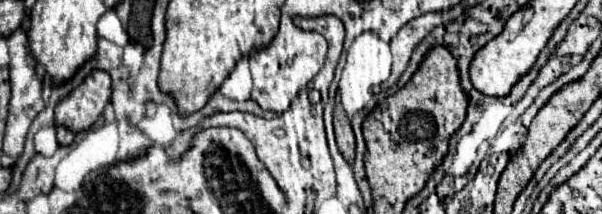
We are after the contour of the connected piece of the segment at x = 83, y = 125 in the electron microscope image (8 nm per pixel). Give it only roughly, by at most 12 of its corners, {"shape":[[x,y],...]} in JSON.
{"shape":[[94,69],[54,109],[56,125],[88,129],[110,101],[110,75]]}

